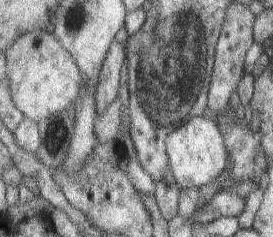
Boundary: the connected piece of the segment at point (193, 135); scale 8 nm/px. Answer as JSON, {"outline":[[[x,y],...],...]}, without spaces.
{"outline":[[[213,115],[195,117],[173,132],[168,139],[170,172],[184,189],[201,188],[219,178],[230,166],[230,148],[226,132]]]}

